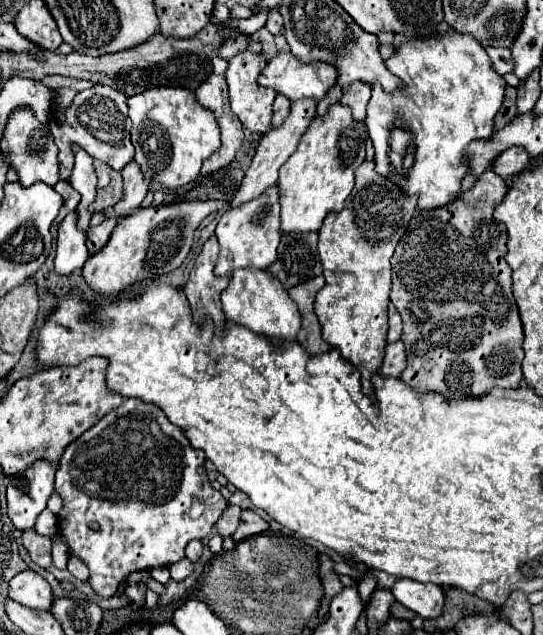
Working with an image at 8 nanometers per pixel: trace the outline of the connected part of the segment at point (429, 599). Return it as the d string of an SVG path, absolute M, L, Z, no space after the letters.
M401 578L391 588L397 602L405 608L413 610L423 618L437 618L443 610L443 590L437 584L413 582L409 578Z

